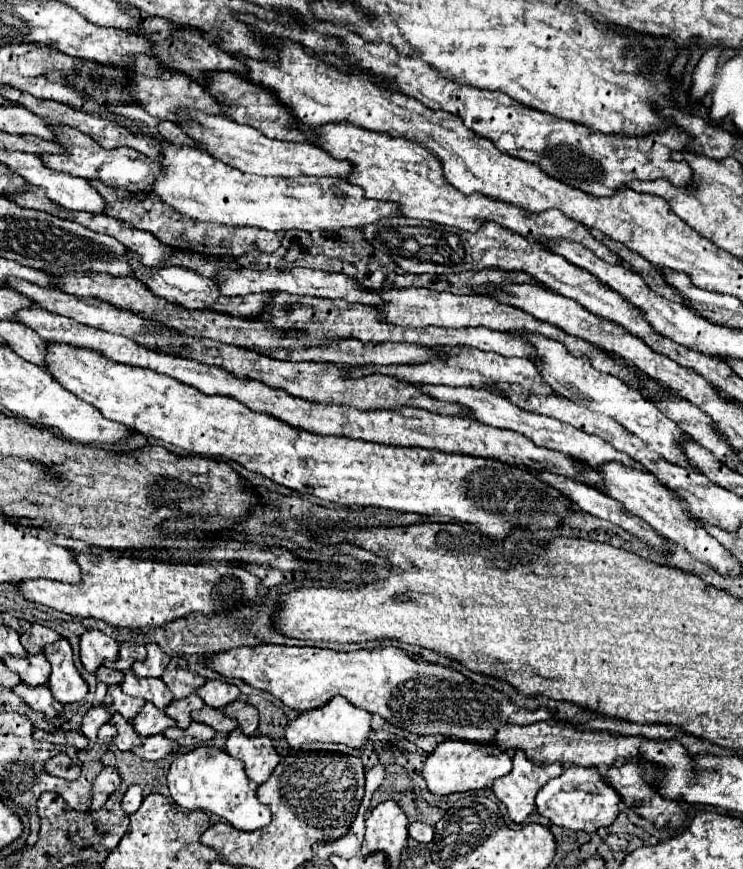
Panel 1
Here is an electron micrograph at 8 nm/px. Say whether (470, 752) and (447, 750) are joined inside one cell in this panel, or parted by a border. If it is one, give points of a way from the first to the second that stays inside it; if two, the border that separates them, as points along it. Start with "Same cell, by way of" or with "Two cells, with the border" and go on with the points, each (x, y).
Same cell, by way of (459, 750)

